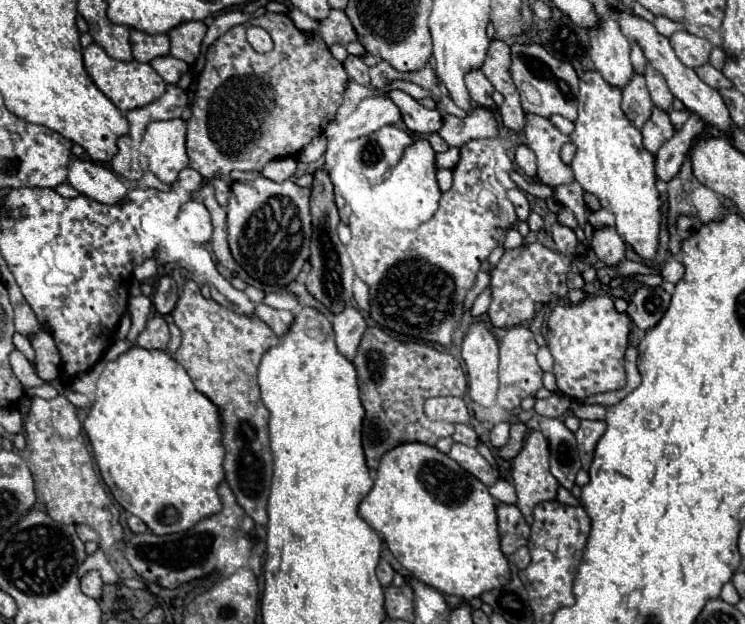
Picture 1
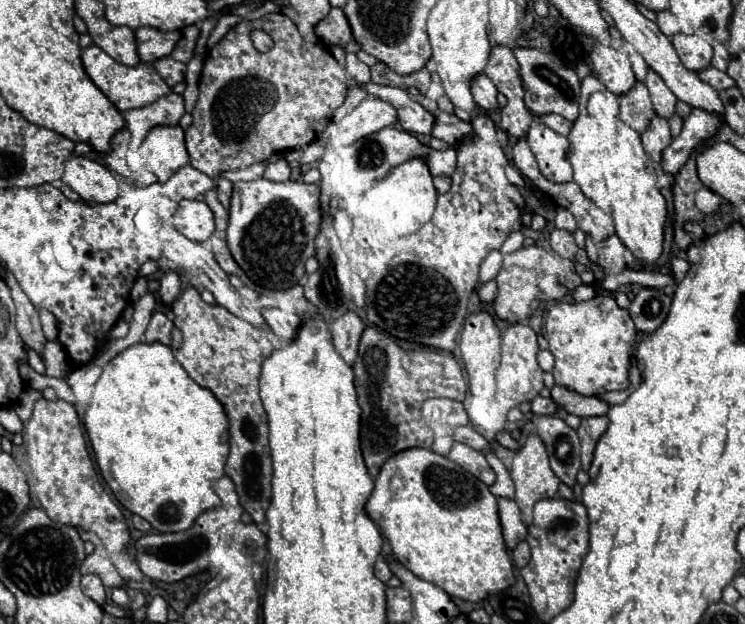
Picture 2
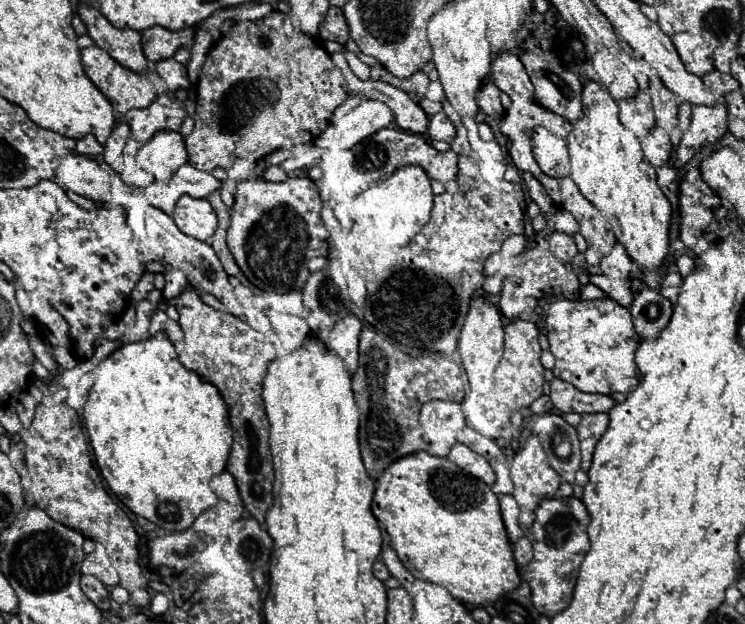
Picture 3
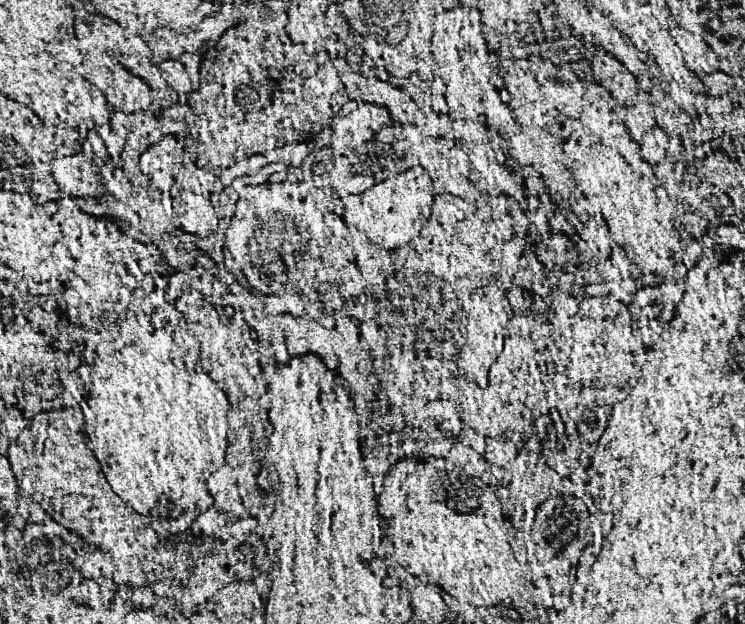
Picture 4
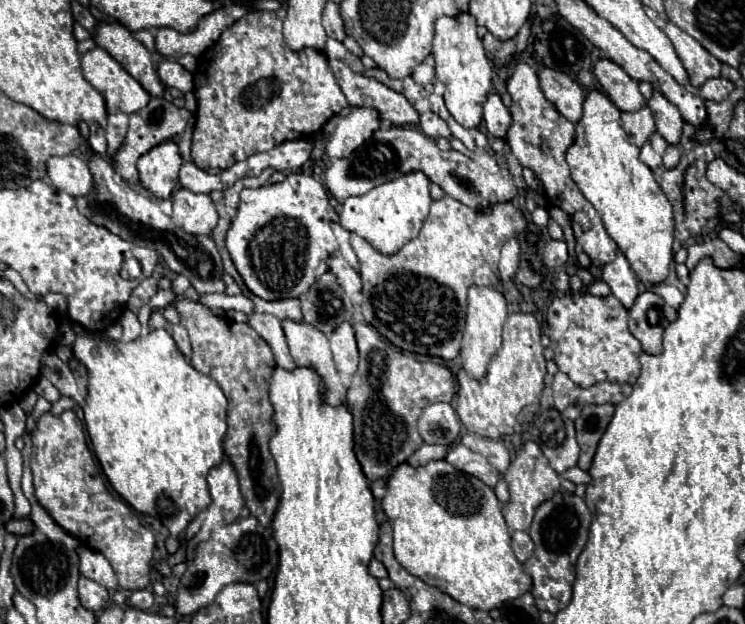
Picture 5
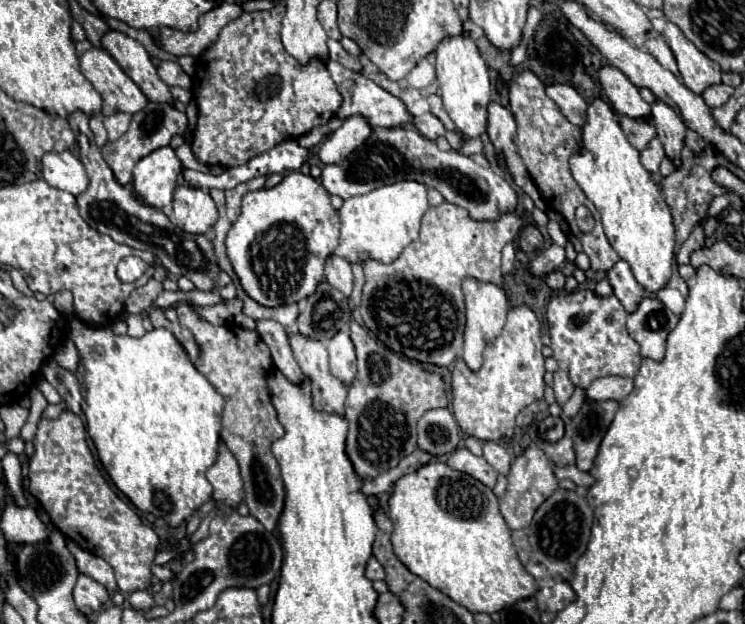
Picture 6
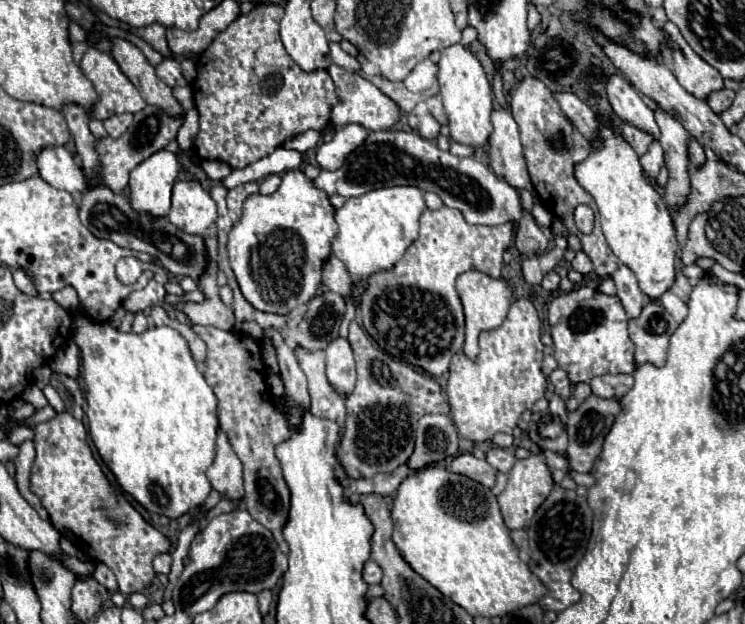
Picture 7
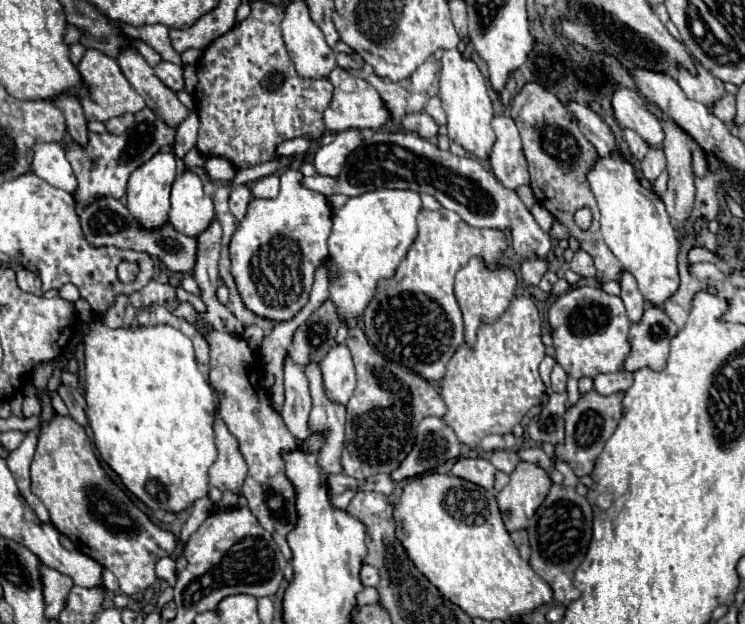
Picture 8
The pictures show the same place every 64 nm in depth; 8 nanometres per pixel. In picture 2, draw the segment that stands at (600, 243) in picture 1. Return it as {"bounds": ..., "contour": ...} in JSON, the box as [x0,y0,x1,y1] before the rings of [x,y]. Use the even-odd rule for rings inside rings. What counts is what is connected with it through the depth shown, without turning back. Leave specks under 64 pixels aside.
{"bounds":[598,234,626,272],"contour":[[[612,234],[608,236],[608,240],[604,240],[604,244],[598,250],[598,264],[606,272],[622,272],[626,268],[624,252],[626,252],[626,246],[616,234]]]}

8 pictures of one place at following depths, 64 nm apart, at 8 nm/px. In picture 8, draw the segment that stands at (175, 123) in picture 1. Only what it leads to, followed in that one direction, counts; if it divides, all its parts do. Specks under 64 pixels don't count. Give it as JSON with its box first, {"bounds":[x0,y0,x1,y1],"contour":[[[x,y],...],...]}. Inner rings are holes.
{"bounds":[128,152,176,228],"contour":[[[168,152],[154,154],[148,162],[136,168],[128,180],[128,210],[144,228],[158,228],[168,220],[170,212],[170,186],[176,178],[176,156]]]}

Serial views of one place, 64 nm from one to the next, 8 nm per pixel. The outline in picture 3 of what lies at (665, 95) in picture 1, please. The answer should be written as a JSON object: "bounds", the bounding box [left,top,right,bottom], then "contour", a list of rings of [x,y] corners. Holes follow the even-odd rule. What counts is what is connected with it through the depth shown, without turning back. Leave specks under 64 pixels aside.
{"bounds":[648,76,678,130],"contour":[[[658,76],[650,78],[648,92],[650,92],[652,102],[654,102],[656,124],[670,130],[676,124],[676,110],[678,110],[678,102],[676,102],[674,94],[664,86],[664,82]]]}

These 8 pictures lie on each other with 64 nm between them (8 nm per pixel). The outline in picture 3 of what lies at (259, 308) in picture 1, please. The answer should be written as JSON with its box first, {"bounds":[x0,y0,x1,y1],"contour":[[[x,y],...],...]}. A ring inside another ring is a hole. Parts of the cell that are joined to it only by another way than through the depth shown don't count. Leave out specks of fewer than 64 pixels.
{"bounds":[268,312,312,354],"contour":[[[268,312],[268,320],[274,326],[274,338],[282,350],[282,354],[298,348],[300,344],[306,342],[308,330],[312,328],[308,320],[292,314],[272,314]]]}

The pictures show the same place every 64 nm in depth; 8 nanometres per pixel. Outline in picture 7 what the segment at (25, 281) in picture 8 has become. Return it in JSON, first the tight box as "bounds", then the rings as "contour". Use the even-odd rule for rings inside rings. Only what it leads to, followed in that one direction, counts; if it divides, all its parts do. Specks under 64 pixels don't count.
{"bounds":[14,270,36,296],"contour":[[[14,270],[14,284],[16,284],[18,290],[22,290],[24,294],[30,294],[30,296],[36,294],[36,290],[34,290],[34,286],[32,286],[32,282],[30,282],[30,278],[26,276],[24,270]]]}

